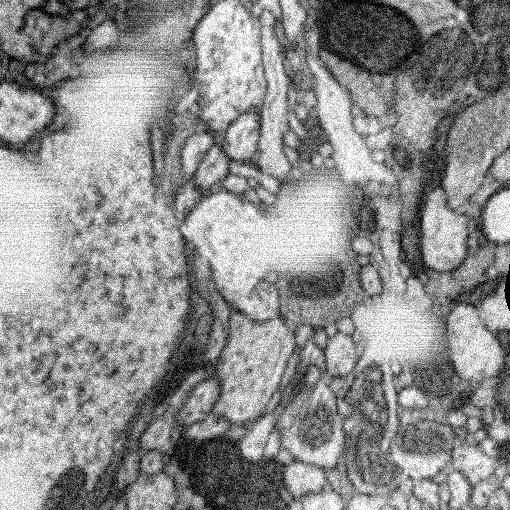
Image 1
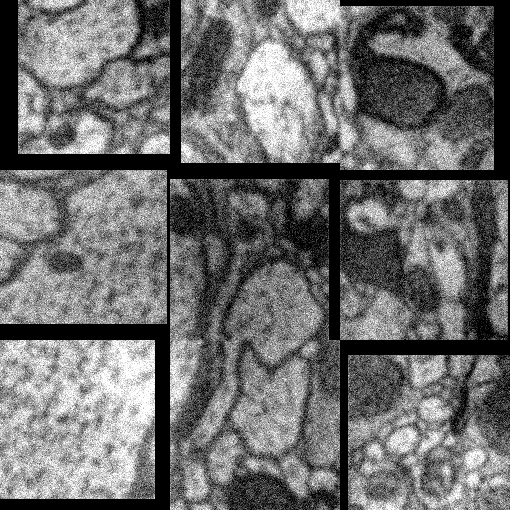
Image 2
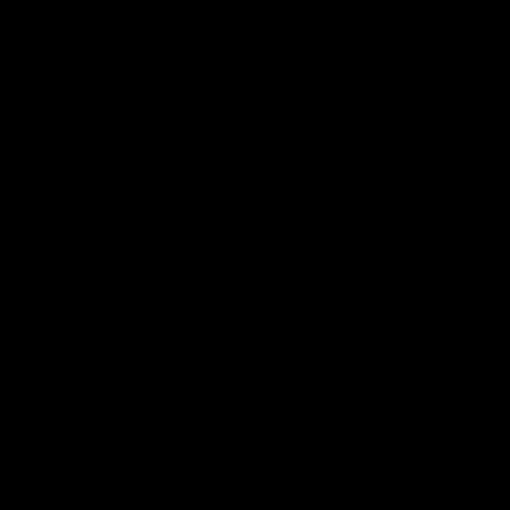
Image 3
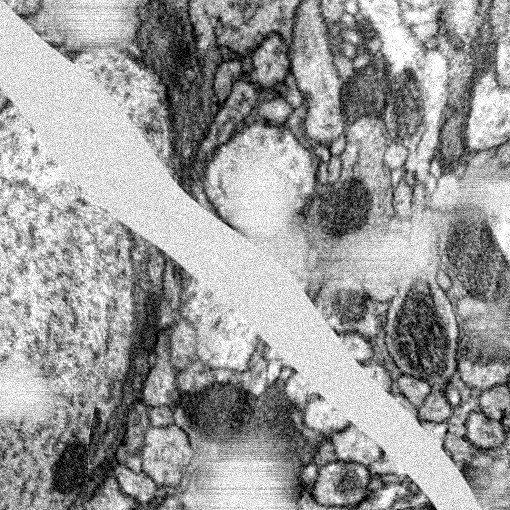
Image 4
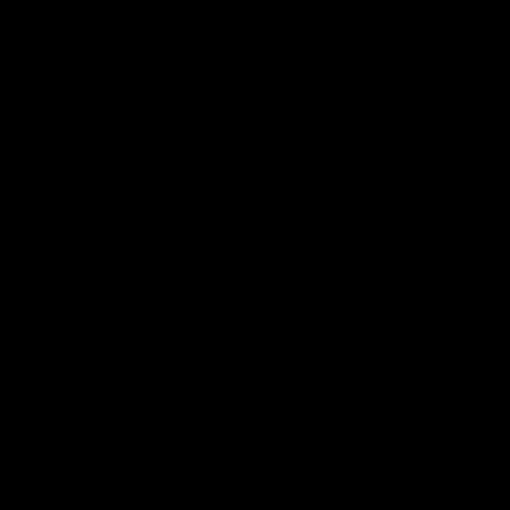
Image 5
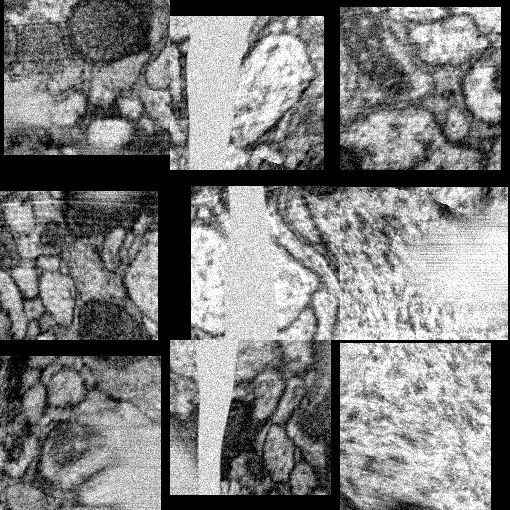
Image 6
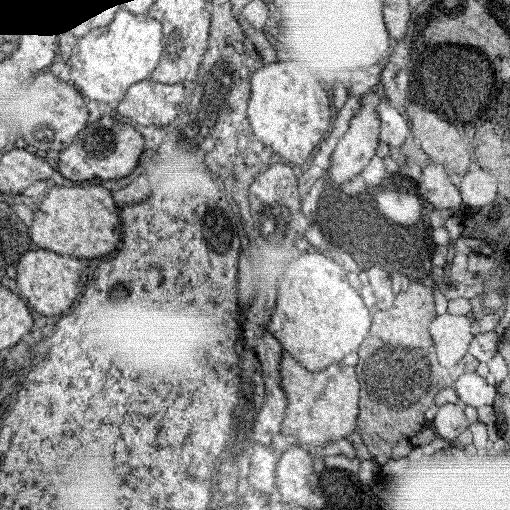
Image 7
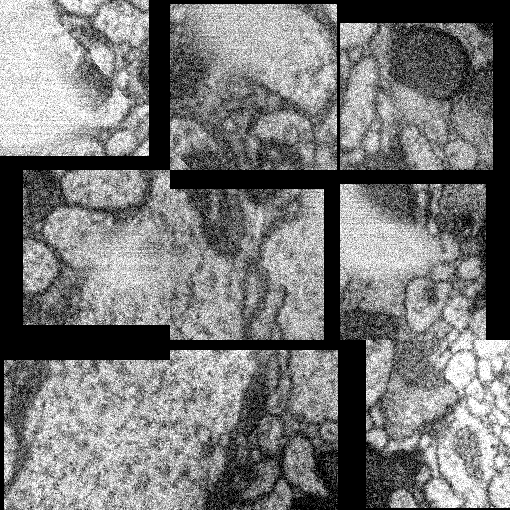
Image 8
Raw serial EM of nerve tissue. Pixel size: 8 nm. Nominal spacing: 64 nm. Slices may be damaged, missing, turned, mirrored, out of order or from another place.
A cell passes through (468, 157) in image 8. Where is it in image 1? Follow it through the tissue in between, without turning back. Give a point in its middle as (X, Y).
(378, 142)

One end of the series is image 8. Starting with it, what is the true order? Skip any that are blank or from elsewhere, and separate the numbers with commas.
8, 7, 6, 2, 1, 4

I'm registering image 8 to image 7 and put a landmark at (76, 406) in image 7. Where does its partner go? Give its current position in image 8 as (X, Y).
(99, 396)

